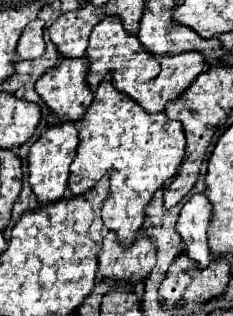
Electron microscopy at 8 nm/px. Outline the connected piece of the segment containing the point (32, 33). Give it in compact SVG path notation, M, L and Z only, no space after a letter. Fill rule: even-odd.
M34 19L26 25L20 41L18 41L18 59L36 59L40 55L44 55L44 39L42 39L42 31L44 31L44 21L42 19Z

